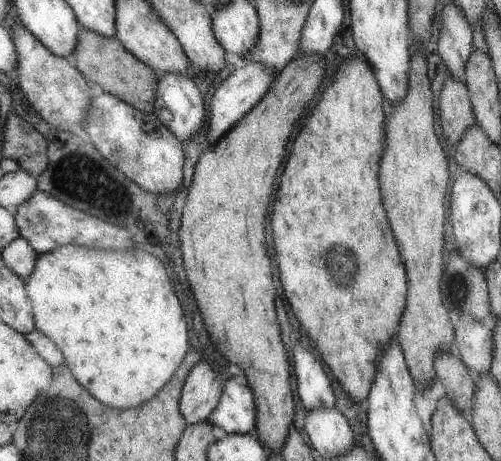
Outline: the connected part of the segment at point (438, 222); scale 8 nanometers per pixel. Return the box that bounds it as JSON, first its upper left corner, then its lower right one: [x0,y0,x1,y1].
[383,42,453,390]

